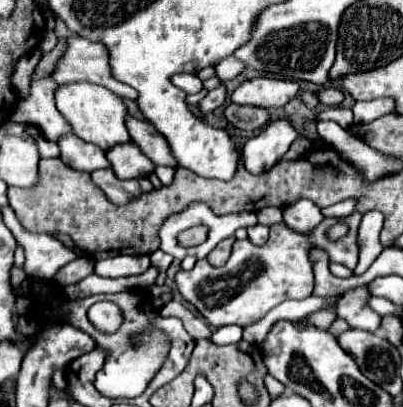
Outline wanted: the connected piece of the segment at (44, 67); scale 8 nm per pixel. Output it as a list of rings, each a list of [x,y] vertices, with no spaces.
[[[58,38],[56,48],[54,48],[52,52],[48,52],[46,56],[42,56],[40,64],[36,66],[36,72],[34,72],[32,80],[38,80],[40,76],[50,74],[50,72],[52,72],[52,68],[54,68],[54,64],[56,64],[56,60],[60,60],[60,56],[64,56],[64,48],[66,48],[66,38]]]

